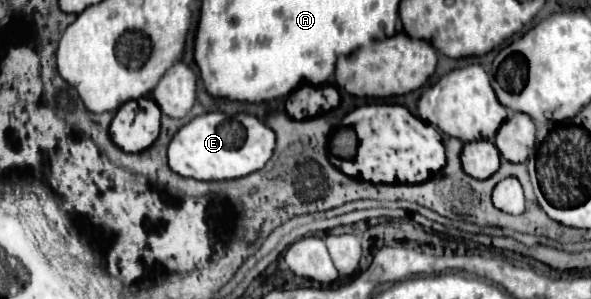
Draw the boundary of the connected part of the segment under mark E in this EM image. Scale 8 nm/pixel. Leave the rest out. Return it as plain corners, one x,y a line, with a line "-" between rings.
204,113
184,125
168,145
168,165
182,177
200,181
222,181
238,179
262,169
274,151
276,135
270,127
258,121
254,115
226,115
226,113

